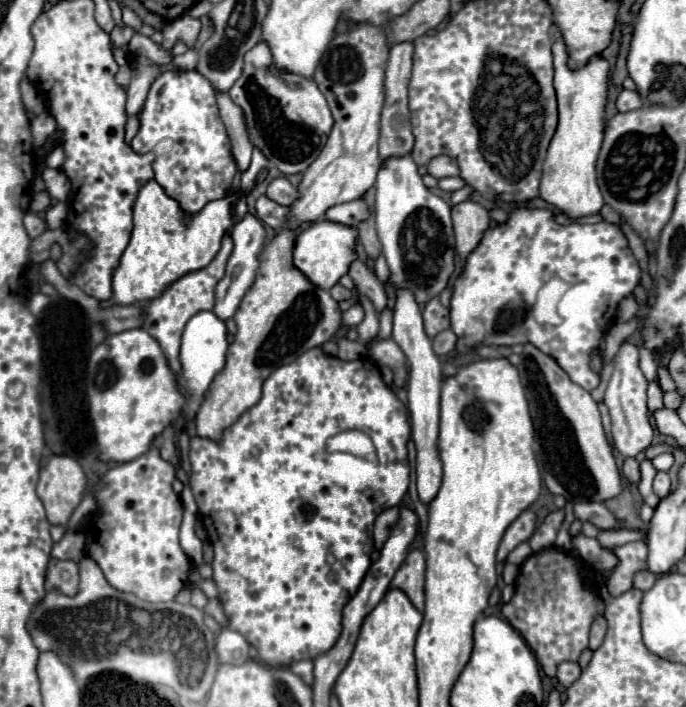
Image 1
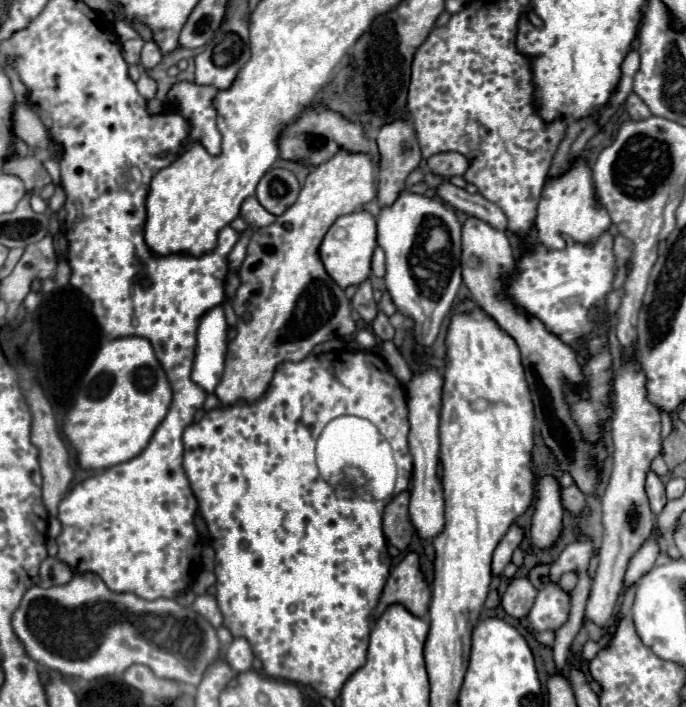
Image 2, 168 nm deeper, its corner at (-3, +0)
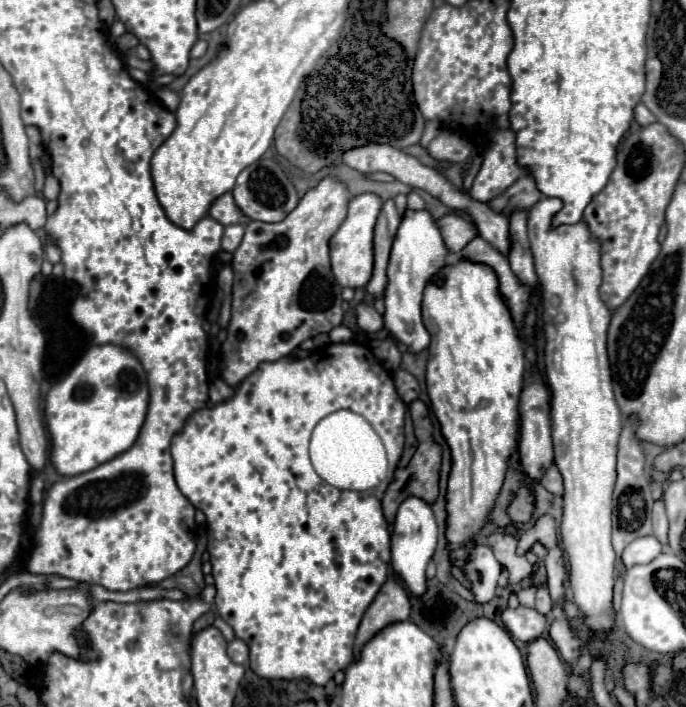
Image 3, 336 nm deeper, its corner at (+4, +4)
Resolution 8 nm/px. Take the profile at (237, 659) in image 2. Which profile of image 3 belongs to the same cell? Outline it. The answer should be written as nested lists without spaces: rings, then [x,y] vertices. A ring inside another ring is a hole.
[[[235,638],[235,640],[231,640],[229,646],[227,646],[227,654],[229,654],[229,658],[231,658],[235,664],[245,664],[247,658],[249,658],[249,648],[247,648],[247,644],[245,644],[243,640]]]

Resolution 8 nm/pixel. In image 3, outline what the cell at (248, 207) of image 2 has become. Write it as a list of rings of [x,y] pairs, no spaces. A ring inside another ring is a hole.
[[[231,192],[219,196],[219,198],[211,204],[209,216],[215,218],[217,222],[221,222],[223,226],[229,226],[229,224],[247,224],[247,222],[249,222],[249,218],[247,218],[247,216],[241,212],[241,208],[235,204]]]

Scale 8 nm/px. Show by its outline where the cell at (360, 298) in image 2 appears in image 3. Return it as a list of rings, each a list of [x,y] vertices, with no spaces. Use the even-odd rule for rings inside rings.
[[[367,302],[355,304],[357,312],[357,324],[363,332],[379,332],[383,328],[383,316]]]

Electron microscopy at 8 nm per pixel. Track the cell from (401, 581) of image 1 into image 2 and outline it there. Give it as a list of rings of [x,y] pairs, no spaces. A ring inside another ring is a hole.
[[[410,552],[392,570],[392,578],[388,578],[386,588],[380,596],[380,602],[374,610],[374,620],[378,620],[382,612],[392,604],[402,604],[408,612],[412,612],[418,618],[426,616],[426,610],[430,604],[430,588],[420,570],[418,554],[414,552]]]

